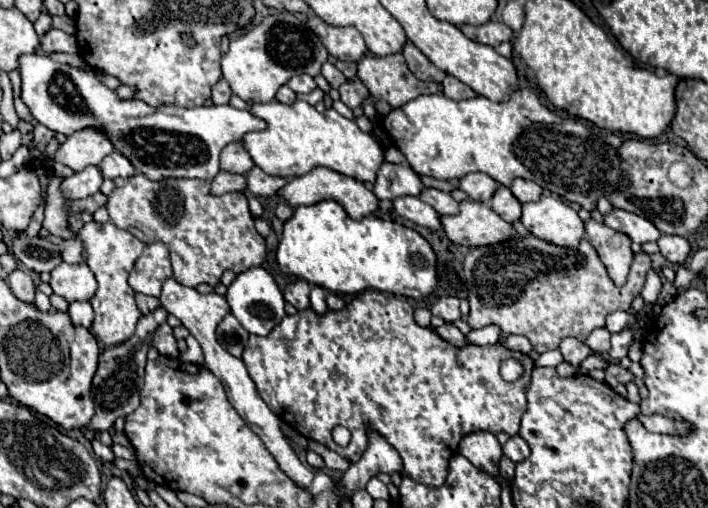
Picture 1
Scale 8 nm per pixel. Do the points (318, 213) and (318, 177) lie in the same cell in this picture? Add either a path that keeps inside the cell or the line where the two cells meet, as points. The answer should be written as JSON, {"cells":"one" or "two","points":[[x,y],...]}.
{"cells":"two","points":[[294,209],[297,206],[312,206],[323,200],[334,200],[343,206],[345,212],[355,220],[360,220],[371,214],[377,214]]}

